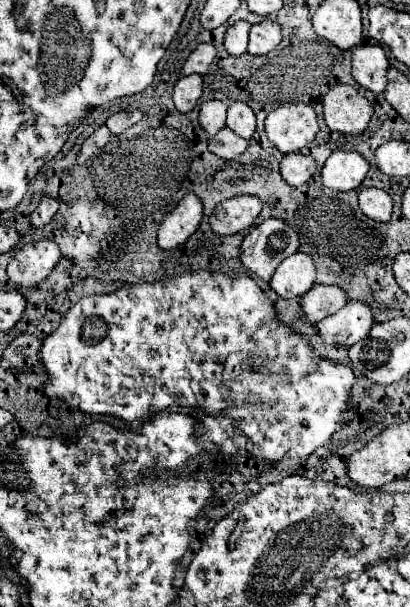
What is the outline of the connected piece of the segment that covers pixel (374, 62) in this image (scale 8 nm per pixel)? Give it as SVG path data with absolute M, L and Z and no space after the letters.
M360 45L352 51L352 77L368 91L382 93L386 89L388 57L380 45Z

